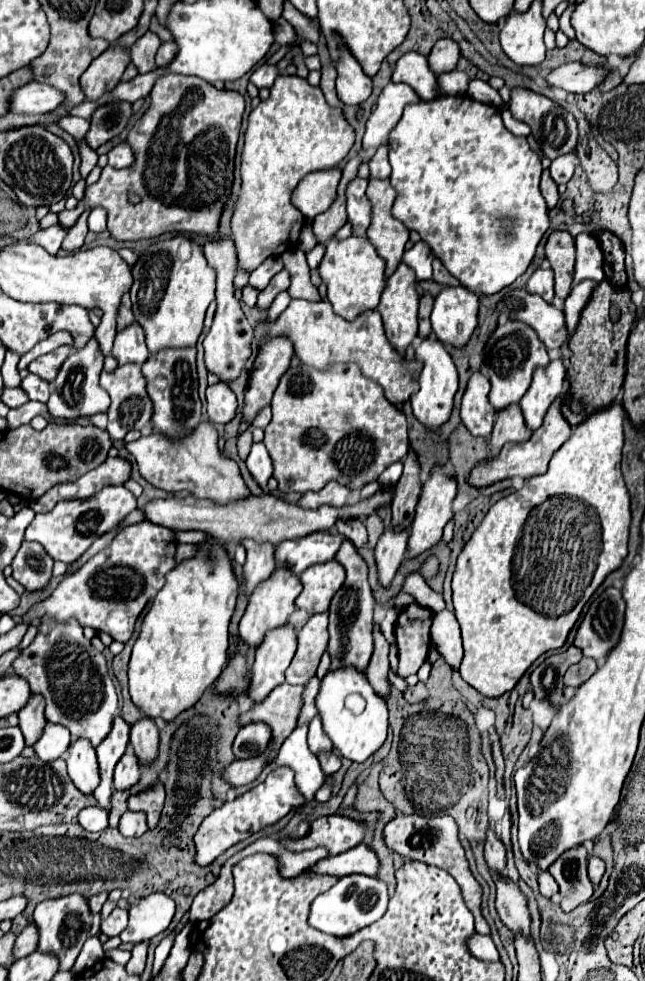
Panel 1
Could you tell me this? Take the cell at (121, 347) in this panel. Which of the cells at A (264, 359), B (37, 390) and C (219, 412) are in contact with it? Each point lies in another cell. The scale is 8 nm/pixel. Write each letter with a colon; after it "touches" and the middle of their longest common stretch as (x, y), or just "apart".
A: apart
B: apart
C: apart

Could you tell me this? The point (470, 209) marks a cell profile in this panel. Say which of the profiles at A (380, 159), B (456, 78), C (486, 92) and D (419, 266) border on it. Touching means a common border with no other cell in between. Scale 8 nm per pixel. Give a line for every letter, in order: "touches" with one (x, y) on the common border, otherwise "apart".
A: touches (388, 159)
B: touches (453, 94)
C: touches (483, 103)
D: touches (428, 247)

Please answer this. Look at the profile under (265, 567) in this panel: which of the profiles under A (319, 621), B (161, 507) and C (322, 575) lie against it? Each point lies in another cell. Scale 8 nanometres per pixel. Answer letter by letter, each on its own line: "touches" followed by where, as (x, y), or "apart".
A: apart
B: touches (258, 541)
C: apart

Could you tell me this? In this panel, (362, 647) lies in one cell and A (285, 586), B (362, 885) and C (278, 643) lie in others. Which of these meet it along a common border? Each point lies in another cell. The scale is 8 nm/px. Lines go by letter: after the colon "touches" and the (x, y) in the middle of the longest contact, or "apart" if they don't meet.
A: apart
B: apart
C: apart

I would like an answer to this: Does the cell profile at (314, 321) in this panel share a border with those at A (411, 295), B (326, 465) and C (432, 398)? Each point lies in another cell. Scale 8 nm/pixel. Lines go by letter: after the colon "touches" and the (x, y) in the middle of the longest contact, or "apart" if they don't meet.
A: touches (386, 334)
B: touches (360, 371)
C: touches (417, 377)

